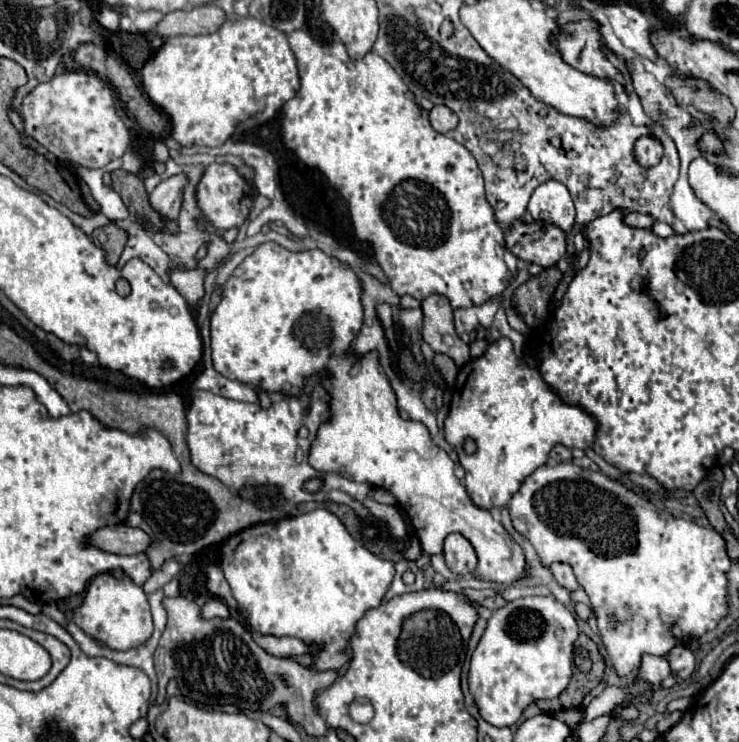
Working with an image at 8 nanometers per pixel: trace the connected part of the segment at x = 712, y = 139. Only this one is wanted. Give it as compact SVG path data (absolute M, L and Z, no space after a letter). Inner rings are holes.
M708 133L700 139L700 149L706 153L718 153L722 149L722 141L714 133Z

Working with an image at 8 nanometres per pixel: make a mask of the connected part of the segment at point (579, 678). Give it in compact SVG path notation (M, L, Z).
M584 637L584 639L578 641L578 647L588 653L588 659L592 661L592 667L590 667L590 671L586 671L586 673L580 671L580 673L576 673L572 677L572 683L570 683L568 691L566 691L566 695L568 695L566 705L570 705L570 707L580 707L584 695L592 687L596 687L602 681L602 675L604 675L604 659L598 653L598 647L594 645L594 641L590 641L588 637Z

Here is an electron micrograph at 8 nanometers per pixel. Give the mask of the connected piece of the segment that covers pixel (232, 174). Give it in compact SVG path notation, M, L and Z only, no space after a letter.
M208 165L206 171L204 171L204 177L196 189L196 195L198 195L198 205L204 213L204 221L200 221L202 225L206 221L210 221L220 233L224 233L226 229L232 229L232 227L240 227L246 219L248 219L248 213L250 213L250 207L252 207L252 201L254 201L254 189L250 183L246 183L232 165Z

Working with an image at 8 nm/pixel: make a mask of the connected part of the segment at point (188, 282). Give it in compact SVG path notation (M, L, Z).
M204 269L172 271L170 273L170 283L190 303L192 309L198 309L200 301L204 297L204 273L206 273Z

